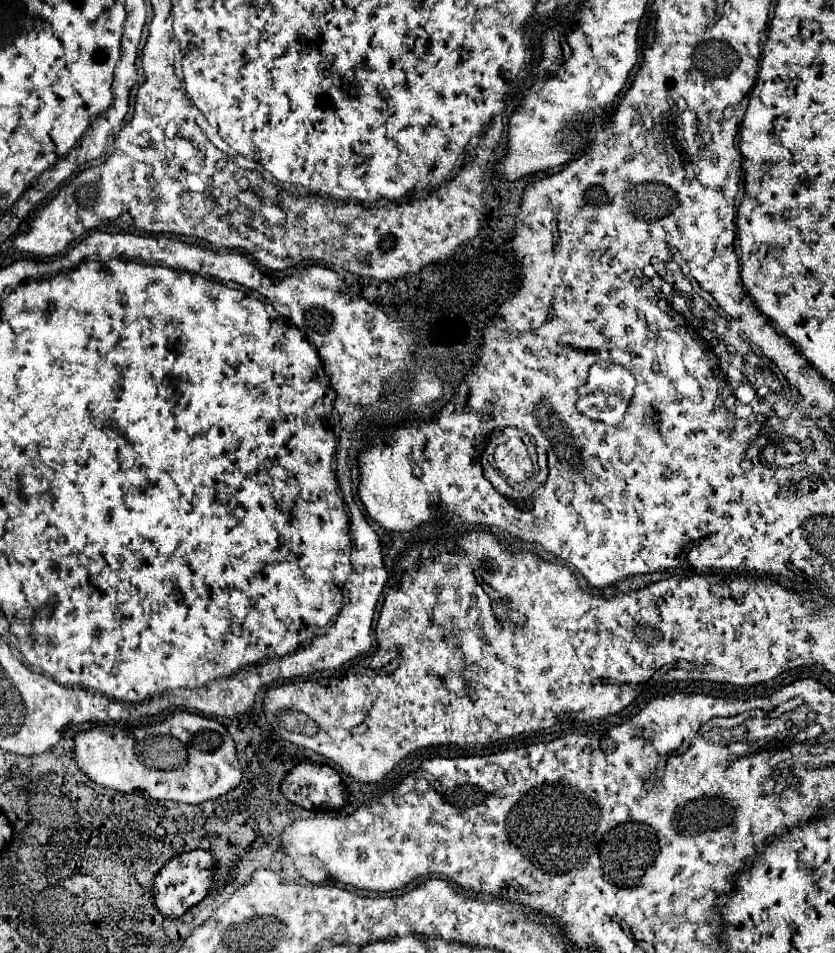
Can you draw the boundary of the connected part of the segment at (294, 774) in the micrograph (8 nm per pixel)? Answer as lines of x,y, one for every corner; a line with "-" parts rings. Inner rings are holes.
300,762
282,780
280,792
306,810
338,810
348,792
336,770
324,764

